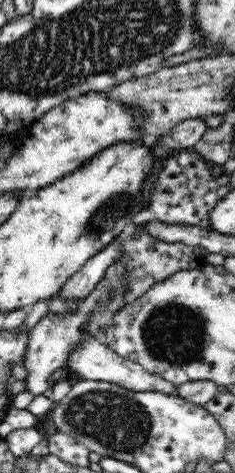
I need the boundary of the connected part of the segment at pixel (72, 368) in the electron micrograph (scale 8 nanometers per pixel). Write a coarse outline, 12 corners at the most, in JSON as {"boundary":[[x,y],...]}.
{"boundary":[[85,336],[70,356],[74,378],[134,393],[179,396],[178,386]]}

